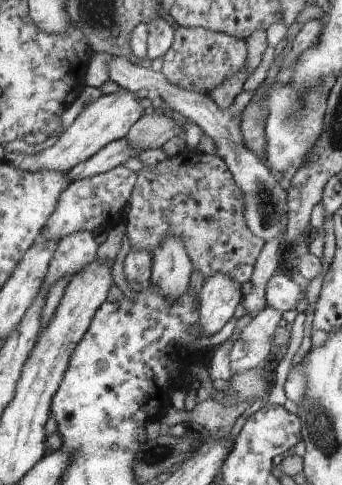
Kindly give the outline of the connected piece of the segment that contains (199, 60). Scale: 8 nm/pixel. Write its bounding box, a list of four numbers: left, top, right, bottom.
[161,25,246,94]

